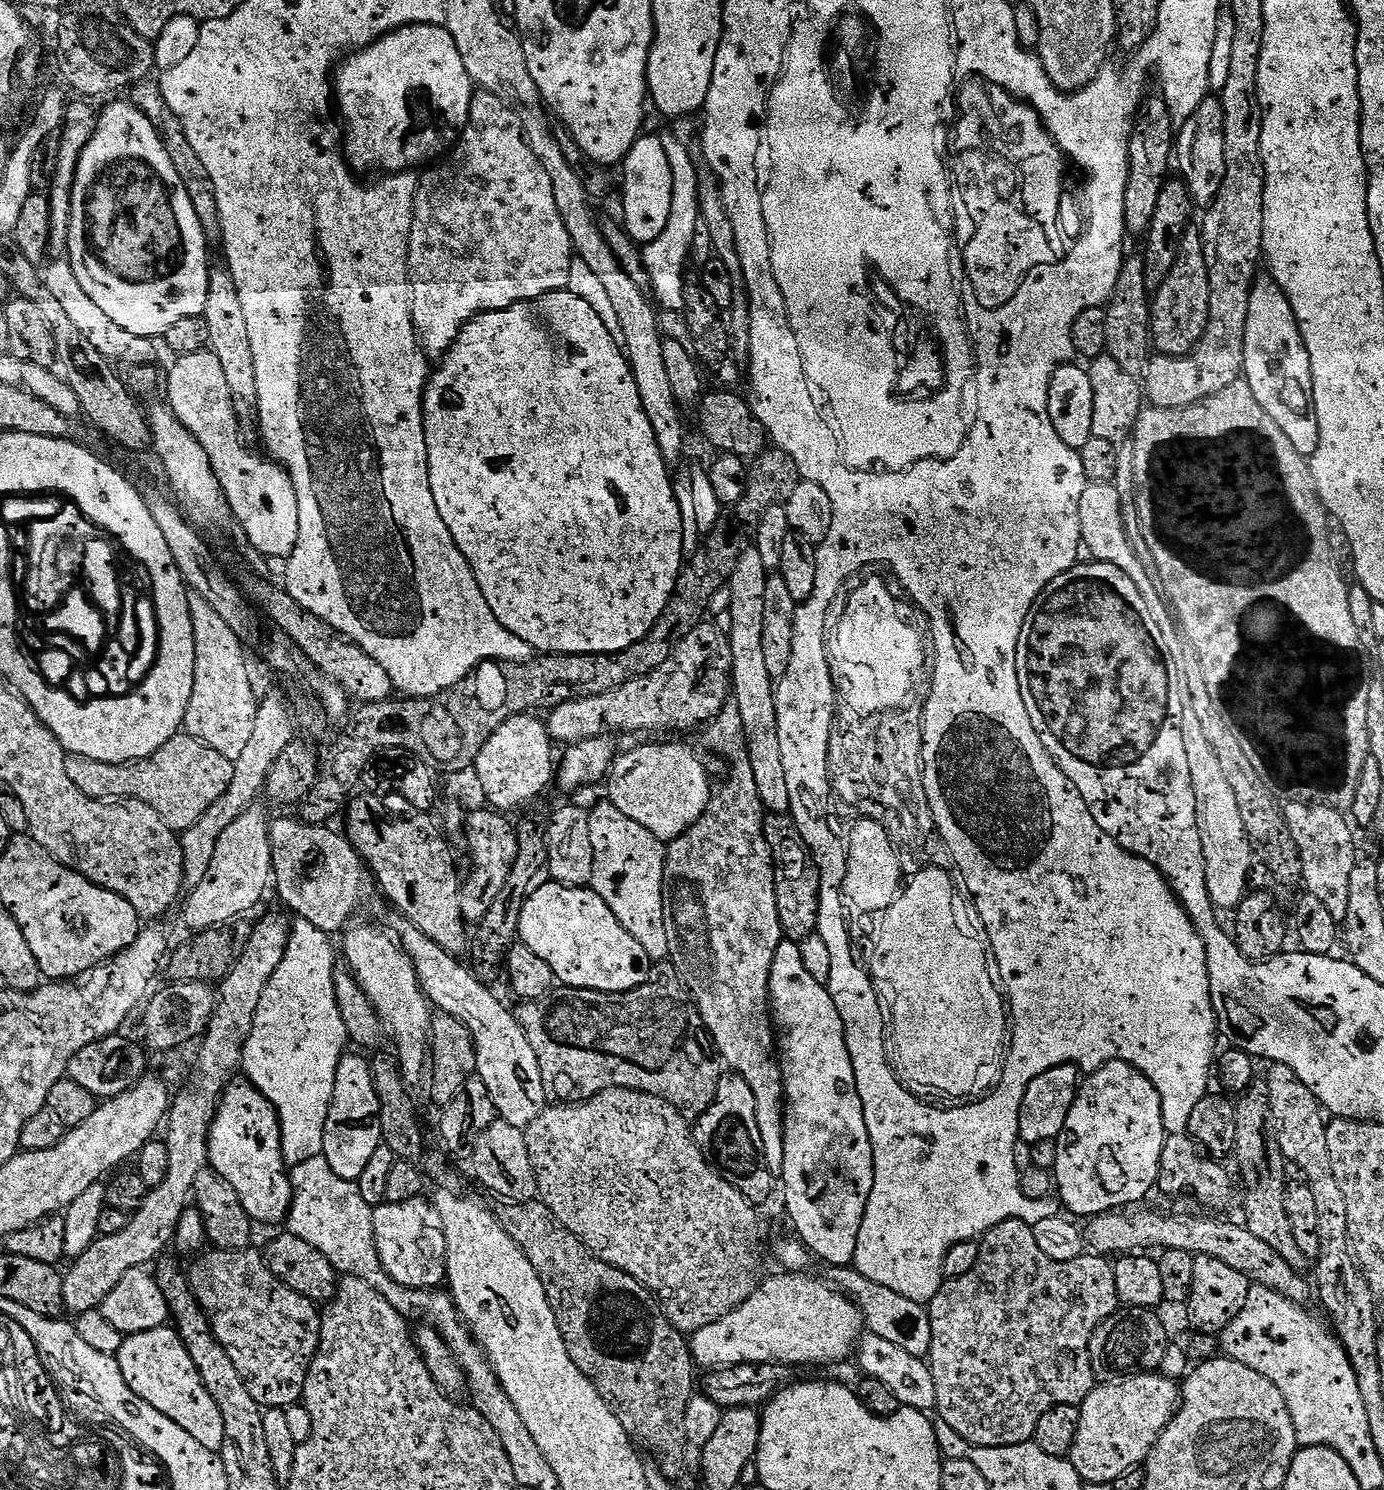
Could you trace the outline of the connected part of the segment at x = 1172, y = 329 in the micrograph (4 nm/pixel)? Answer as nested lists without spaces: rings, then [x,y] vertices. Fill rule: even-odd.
[[[1189,230],[1182,242],[1182,255],[1170,278],[1154,294],[1152,306],[1152,343],[1161,356],[1186,356],[1194,351],[1208,325],[1210,314],[1210,278],[1204,261],[1201,233]]]

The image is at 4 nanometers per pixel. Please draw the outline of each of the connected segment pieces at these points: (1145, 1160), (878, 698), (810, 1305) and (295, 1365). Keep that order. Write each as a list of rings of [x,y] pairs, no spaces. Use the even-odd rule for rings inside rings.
[[[1121,1060],[1102,1066],[1079,1085],[1070,1114],[1066,1114],[1066,1126],[1055,1140],[1058,1146],[1058,1162],[1054,1169],[1054,1188],[1060,1192],[1060,1200],[1069,1208],[1073,1217],[1091,1218],[1106,1212],[1127,1209],[1127,1204],[1136,1204],[1148,1196],[1148,1191],[1157,1187],[1160,1179],[1162,1146],[1164,1145],[1164,1115],[1158,1090],[1134,1066]]]
[[[868,580],[865,584],[860,584],[852,593],[848,596],[848,605],[844,608],[844,613],[840,616],[840,621],[835,621],[834,632],[836,628],[836,637],[829,639],[827,641],[828,645],[828,665],[832,671],[832,680],[836,683],[836,690],[841,690],[844,693],[844,699],[848,700],[848,703],[852,705],[852,708],[857,708],[859,712],[871,713],[876,712],[876,709],[890,708],[892,705],[896,704],[905,693],[908,692],[909,681],[915,675],[918,675],[922,672],[922,669],[925,667],[924,664],[924,648],[926,652],[926,640],[919,636],[916,633],[916,628],[912,624],[907,624],[906,621],[900,617],[900,608],[896,605],[896,600],[892,597],[892,592],[883,584],[880,580]]]
[[[783,1270],[777,1273],[777,1276],[761,1279],[758,1290],[754,1290],[742,1306],[726,1314],[726,1318],[718,1318],[718,1322],[710,1322],[710,1326],[702,1326],[702,1330],[691,1333],[692,1358],[699,1367],[701,1364],[701,1369],[729,1368],[739,1364],[836,1364],[851,1352],[853,1355],[866,1332],[864,1319],[856,1305],[823,1279],[815,1280],[812,1274]]]
[[[212,1250],[209,1256],[201,1255],[196,1261],[201,1260],[192,1269],[187,1269],[188,1286],[212,1323],[212,1335],[226,1350],[230,1362],[234,1362],[234,1370],[242,1374],[242,1382],[246,1382],[246,1390],[250,1390],[250,1398],[265,1410],[291,1408],[301,1403],[308,1368],[320,1345],[322,1312],[310,1298],[283,1284],[268,1268],[267,1259],[252,1251]]]

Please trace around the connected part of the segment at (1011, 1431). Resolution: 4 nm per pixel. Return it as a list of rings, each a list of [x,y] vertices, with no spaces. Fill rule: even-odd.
[[[1007,1220],[994,1226],[984,1233],[979,1245],[978,1262],[974,1262],[970,1274],[962,1274],[953,1280],[945,1279],[938,1294],[934,1294],[934,1298],[926,1306],[930,1318],[930,1331],[934,1334],[934,1338],[930,1338],[930,1350],[926,1357],[926,1363],[934,1374],[934,1390],[938,1390],[934,1412],[942,1417],[946,1426],[951,1426],[957,1434],[962,1434],[962,1438],[966,1438],[966,1442],[975,1448],[1027,1444],[1035,1437],[1038,1421],[1041,1420],[1042,1414],[1046,1414],[1046,1410],[1059,1404],[1079,1406],[1092,1393],[1094,1377],[1088,1353],[1092,1335],[1102,1322],[1106,1322],[1106,1318],[1116,1315],[1121,1307],[1118,1289],[1114,1287],[1113,1261],[1103,1256],[1085,1254],[1074,1258],[1074,1262],[1054,1262],[1054,1258],[1046,1258],[1046,1254],[1038,1250],[1038,1242],[1034,1242],[1032,1225],[1021,1220]]]

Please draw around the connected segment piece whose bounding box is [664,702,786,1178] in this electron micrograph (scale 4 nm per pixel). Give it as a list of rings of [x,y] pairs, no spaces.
[[[729,702],[727,706],[716,715],[716,719],[707,725],[703,733],[704,740],[716,752],[721,752],[732,763],[732,769],[728,772],[728,781],[717,787],[712,793],[710,802],[698,818],[694,827],[680,835],[677,840],[667,845],[664,853],[664,925],[666,926],[666,942],[668,943],[668,960],[676,967],[678,975],[684,979],[686,987],[692,991],[694,1007],[708,1034],[712,1038],[713,1045],[719,1059],[725,1065],[728,1064],[735,1075],[746,1078],[746,1086],[754,1090],[754,1114],[758,1117],[758,1130],[762,1133],[762,1150],[766,1154],[766,1166],[770,1166],[773,1177],[780,1178],[784,1174],[784,1159],[786,1158],[786,1146],[784,1145],[784,1079],[777,1053],[774,1051],[774,1025],[770,1015],[770,1001],[768,998],[768,979],[770,978],[770,966],[774,962],[774,954],[778,950],[780,941],[785,939],[782,930],[782,922],[778,918],[778,898],[776,897],[776,871],[772,869],[772,849],[768,847],[768,840],[764,837],[764,818],[766,809],[762,798],[758,798],[758,786],[754,782],[754,770],[750,766],[750,758],[744,738],[742,726],[742,714],[738,714],[738,706],[735,702]]]

